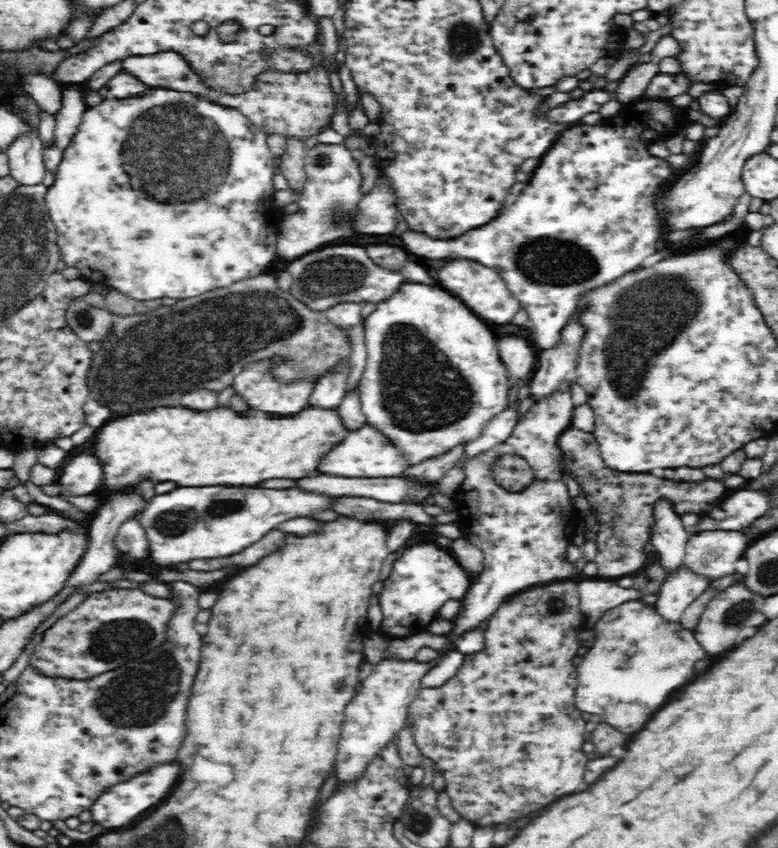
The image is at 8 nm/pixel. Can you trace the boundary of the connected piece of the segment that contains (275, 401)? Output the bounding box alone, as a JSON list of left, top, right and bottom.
[234,364,312,416]

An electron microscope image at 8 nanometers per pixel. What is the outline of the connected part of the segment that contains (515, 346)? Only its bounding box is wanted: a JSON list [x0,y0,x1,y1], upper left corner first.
[498,336,536,388]

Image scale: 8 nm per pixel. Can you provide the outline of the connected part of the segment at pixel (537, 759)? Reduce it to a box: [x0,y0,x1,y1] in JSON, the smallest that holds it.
[408,580,588,827]

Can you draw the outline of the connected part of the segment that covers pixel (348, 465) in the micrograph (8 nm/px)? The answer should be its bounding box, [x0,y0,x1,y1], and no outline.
[318,428,402,478]

